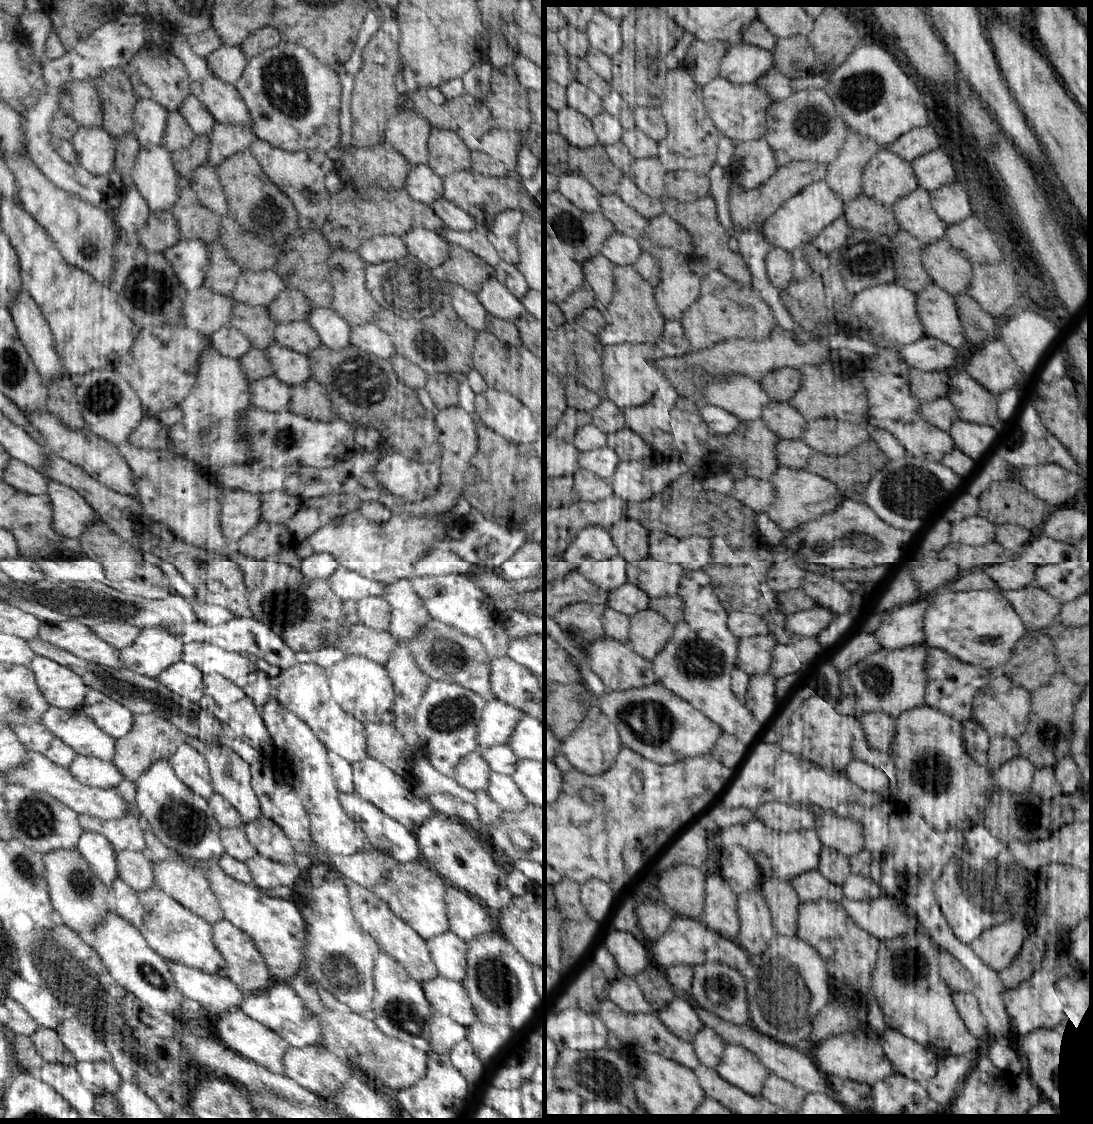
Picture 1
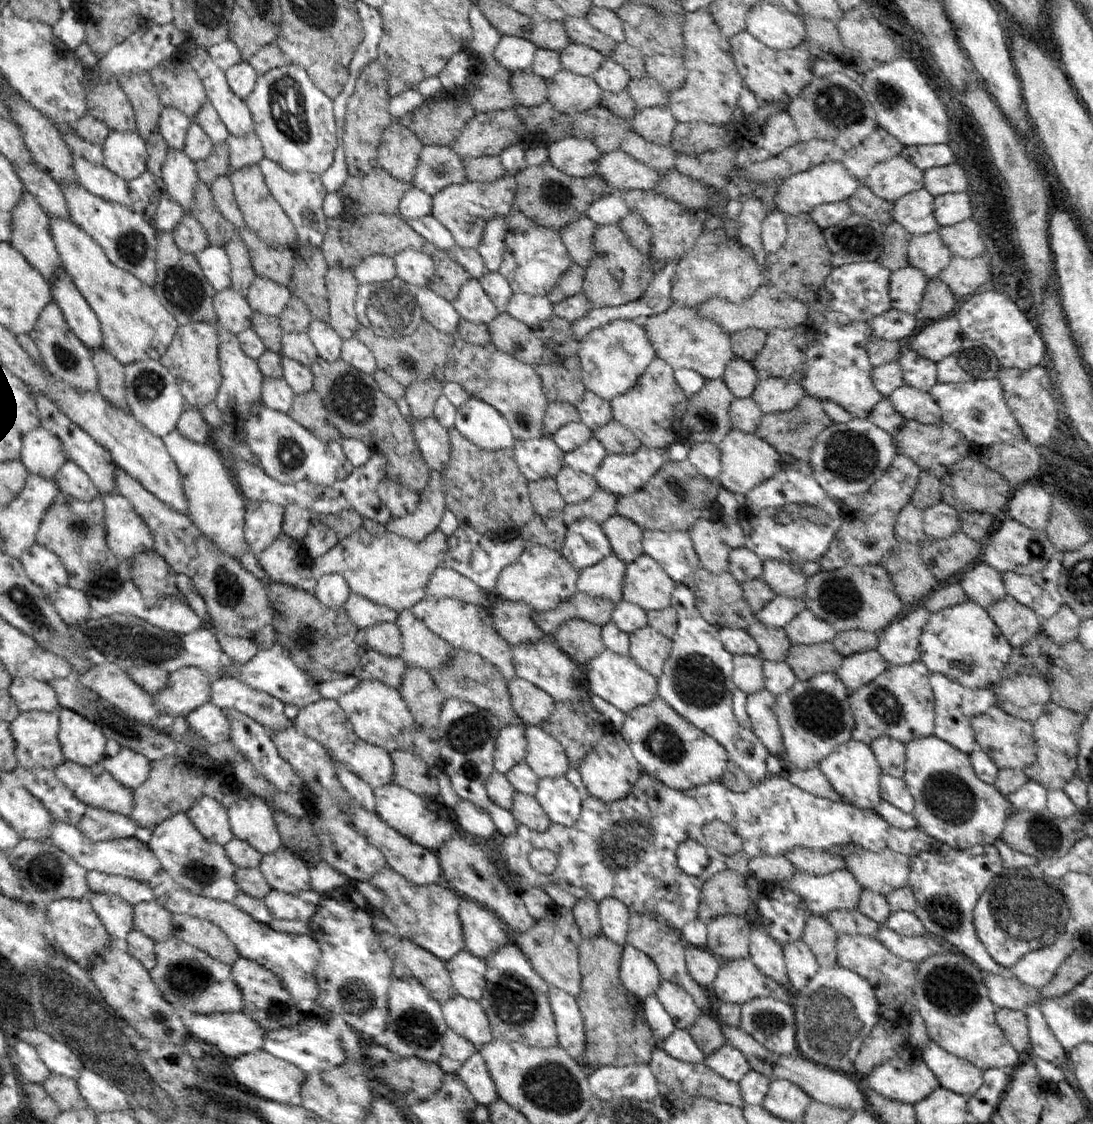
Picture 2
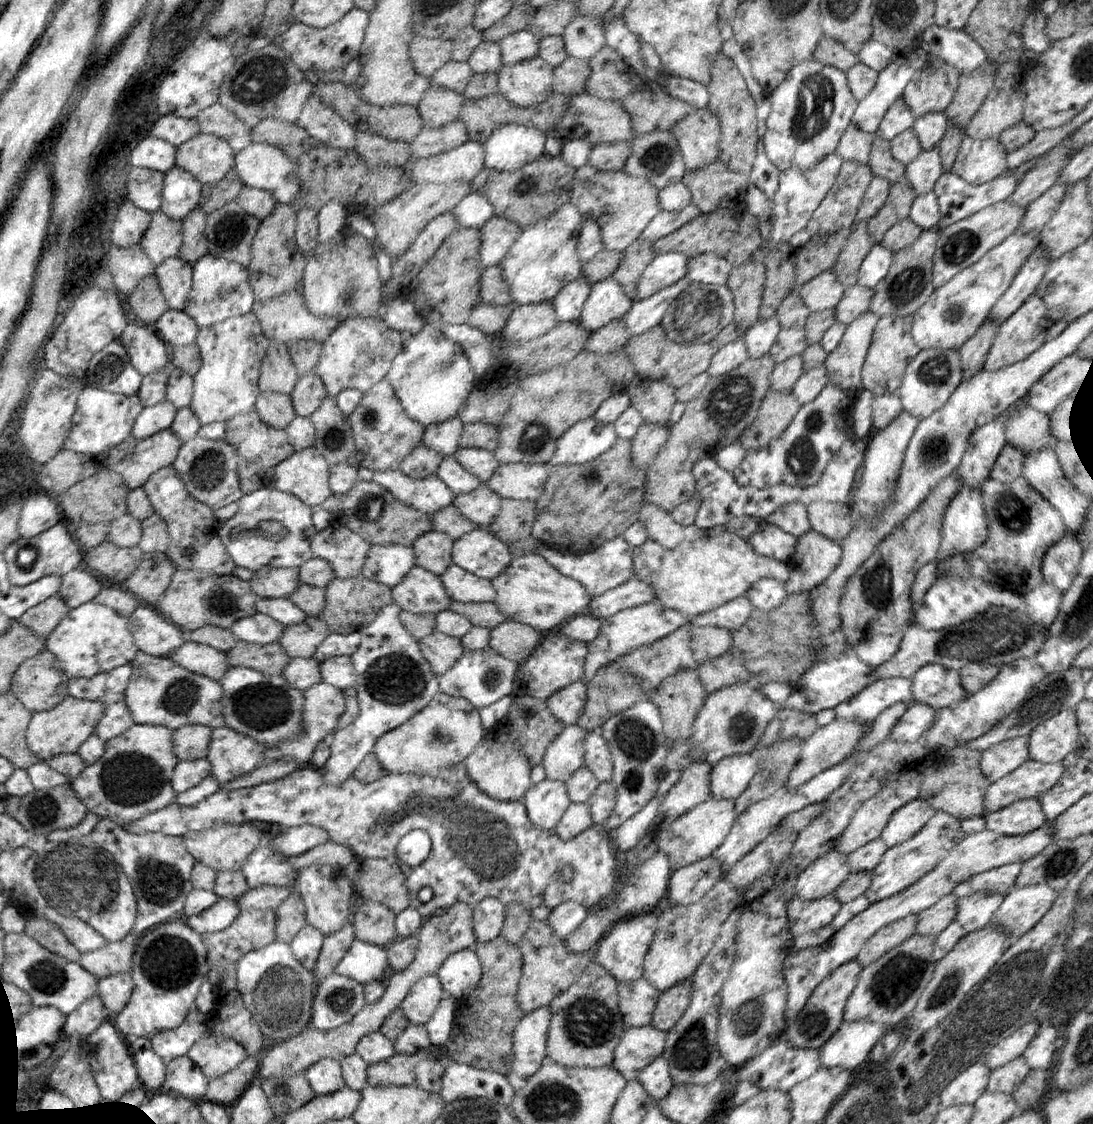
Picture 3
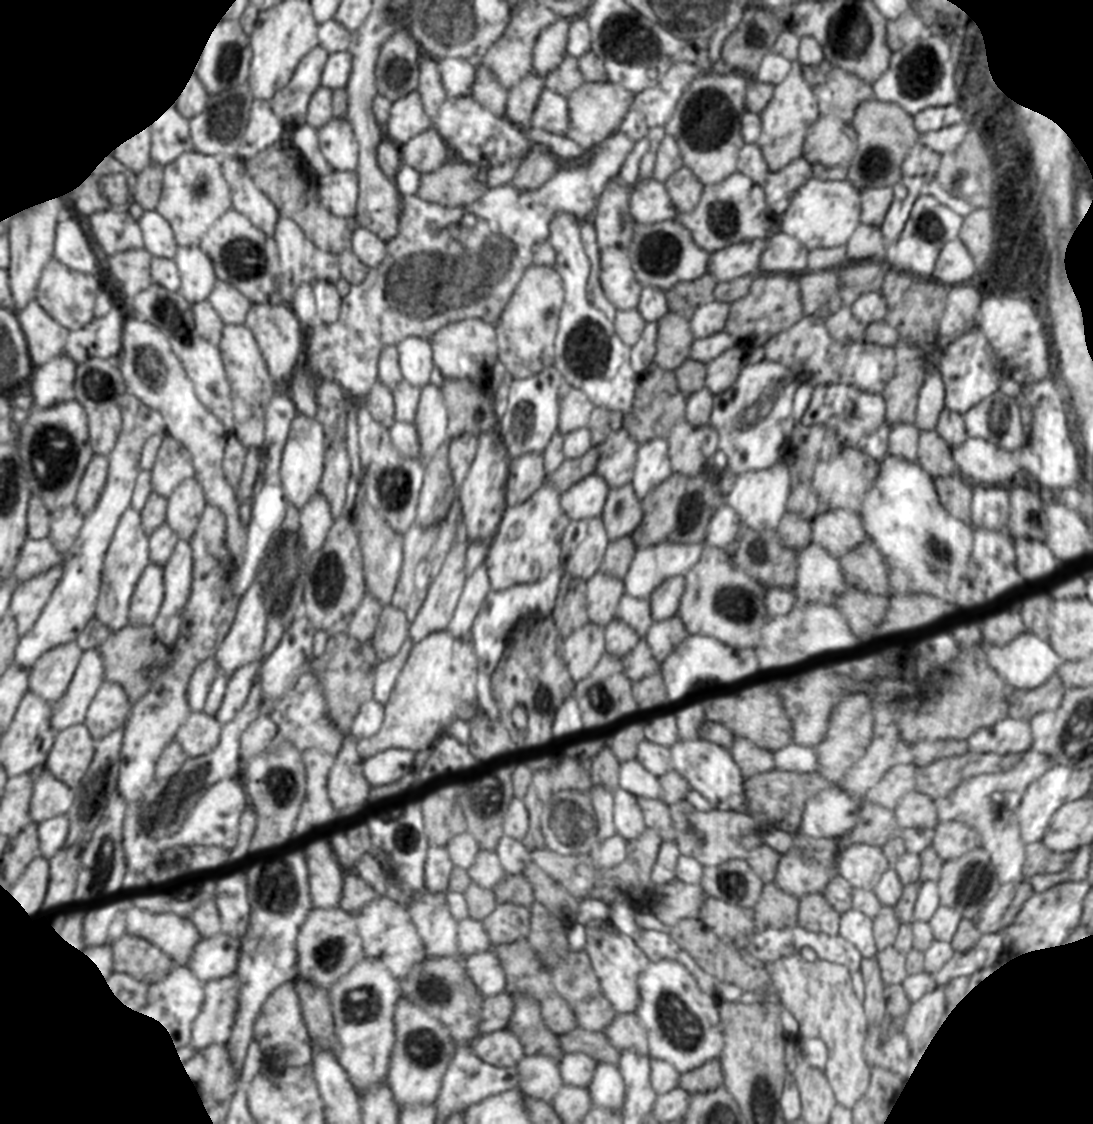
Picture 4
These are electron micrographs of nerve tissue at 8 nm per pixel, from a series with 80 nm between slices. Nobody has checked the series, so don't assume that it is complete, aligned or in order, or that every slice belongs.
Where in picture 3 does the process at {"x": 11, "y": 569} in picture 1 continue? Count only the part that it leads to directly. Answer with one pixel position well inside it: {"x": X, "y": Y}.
{"x": 1041, "y": 607}

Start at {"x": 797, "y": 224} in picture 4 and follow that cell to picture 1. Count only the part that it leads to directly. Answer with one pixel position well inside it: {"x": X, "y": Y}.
{"x": 972, "y": 623}

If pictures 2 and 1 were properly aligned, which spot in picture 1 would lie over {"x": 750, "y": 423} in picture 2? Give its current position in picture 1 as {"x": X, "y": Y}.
{"x": 800, "y": 459}

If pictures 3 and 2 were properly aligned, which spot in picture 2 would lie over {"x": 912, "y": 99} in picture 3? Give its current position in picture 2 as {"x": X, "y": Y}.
{"x": 194, "y": 93}

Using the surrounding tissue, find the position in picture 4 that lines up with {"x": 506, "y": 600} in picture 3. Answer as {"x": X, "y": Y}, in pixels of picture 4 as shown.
{"x": 546, "y": 512}

